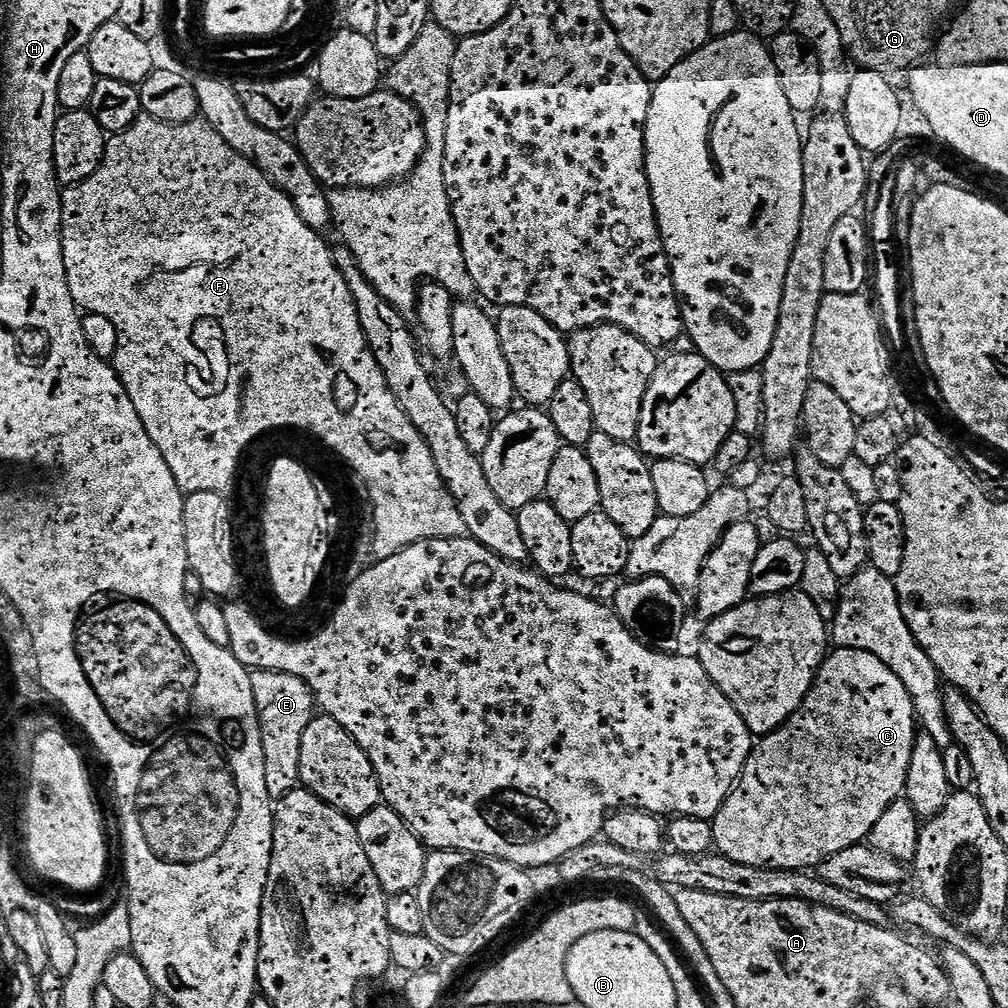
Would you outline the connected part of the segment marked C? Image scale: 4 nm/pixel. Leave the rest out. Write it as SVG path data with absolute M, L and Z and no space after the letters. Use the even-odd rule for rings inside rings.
M836 648L829 651L824 657L824 663L816 671L816 679L812 681L812 688L800 704L799 710L783 726L775 728L770 735L763 737L753 747L735 788L718 810L718 814L712 817L710 823L715 851L734 863L750 867L812 870L826 858L838 854L838 850L846 850L855 844L865 843L870 830L874 828L874 822L878 822L878 818L882 818L888 807L904 795L906 770L910 770L910 754L914 750L917 735L918 721L914 702L906 686L902 686L898 676L888 666L866 650Z

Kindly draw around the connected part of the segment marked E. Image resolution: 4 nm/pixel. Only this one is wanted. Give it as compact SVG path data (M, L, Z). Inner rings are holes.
M256 670L251 673L251 677L252 697L256 700L260 726L262 779L267 795L279 798L291 792L298 784L300 742L306 726L314 715L312 692L300 678L294 678L294 674Z

